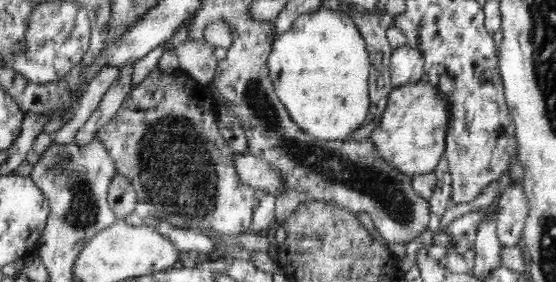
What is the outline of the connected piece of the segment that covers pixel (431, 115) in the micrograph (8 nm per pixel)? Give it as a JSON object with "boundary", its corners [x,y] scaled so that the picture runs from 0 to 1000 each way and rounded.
{"boundary":[[[773,294],[705,309],[680,450],[664,496],[678,553],[739,631],[777,613],[800,532],[804,358]]]}

